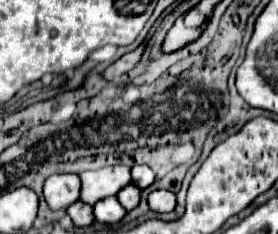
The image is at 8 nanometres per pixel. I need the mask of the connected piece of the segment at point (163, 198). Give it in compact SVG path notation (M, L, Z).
M155 190L147 198L149 210L153 212L173 212L175 208L175 194L169 190Z

